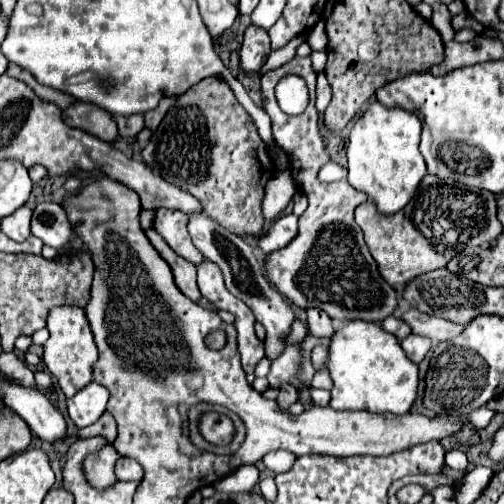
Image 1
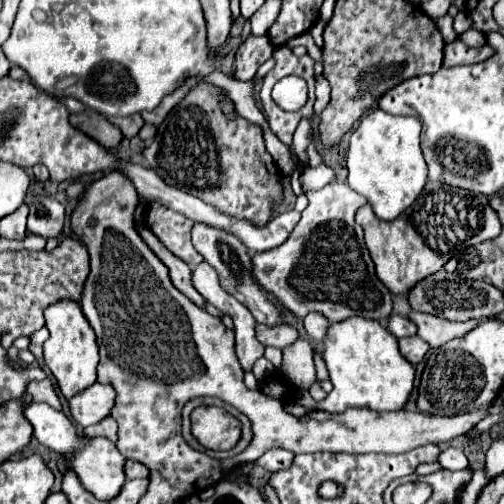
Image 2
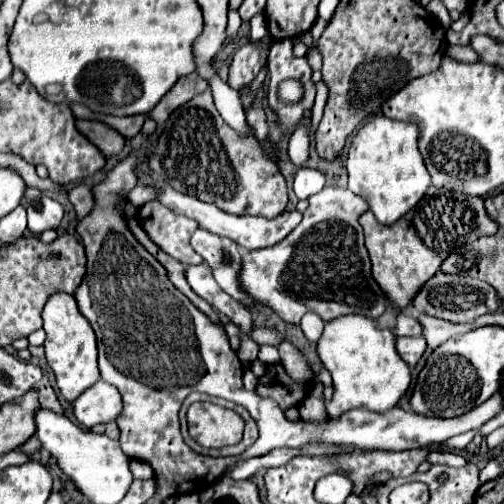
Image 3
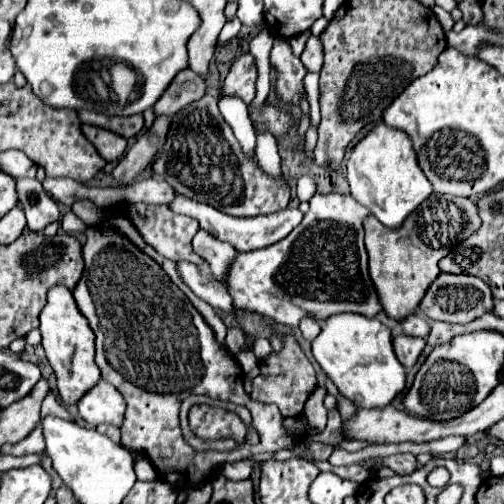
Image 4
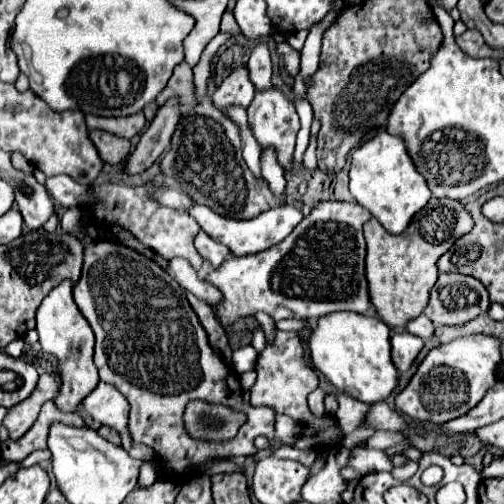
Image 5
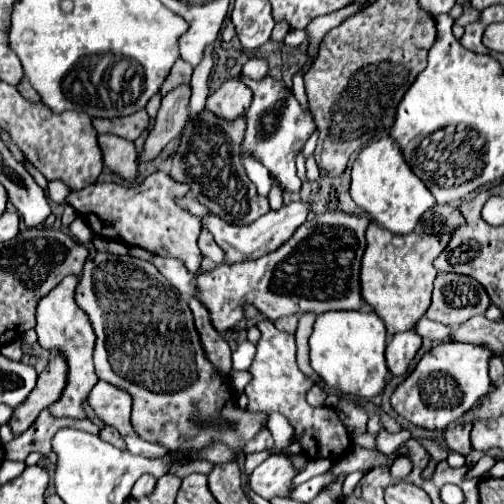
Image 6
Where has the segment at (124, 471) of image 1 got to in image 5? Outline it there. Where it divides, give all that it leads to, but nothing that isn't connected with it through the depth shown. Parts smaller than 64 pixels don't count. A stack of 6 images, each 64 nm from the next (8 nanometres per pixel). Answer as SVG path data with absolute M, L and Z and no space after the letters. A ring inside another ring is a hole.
M144 462L144 468L140 470L140 478L138 478L138 486L140 488L150 488L154 482L156 482L156 472L154 472L154 468L152 468L152 464L150 462Z

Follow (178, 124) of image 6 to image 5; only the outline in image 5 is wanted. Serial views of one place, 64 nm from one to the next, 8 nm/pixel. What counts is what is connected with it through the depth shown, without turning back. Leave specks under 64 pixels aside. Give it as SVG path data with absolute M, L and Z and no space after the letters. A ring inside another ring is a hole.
M170 98L164 106L160 106L150 128L142 134L136 150L130 154L126 162L124 166L126 174L140 174L158 160L158 156L170 146L170 140L178 128L180 116L182 116L180 102L176 98Z

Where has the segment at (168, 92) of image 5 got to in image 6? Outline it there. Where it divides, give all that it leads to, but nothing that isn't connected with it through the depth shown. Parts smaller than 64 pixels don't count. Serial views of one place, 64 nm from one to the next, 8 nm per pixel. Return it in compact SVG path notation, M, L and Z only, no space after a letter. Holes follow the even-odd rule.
M178 58L178 60L176 60L176 64L172 66L172 70L170 70L168 78L164 80L164 84L162 84L162 88L160 88L162 96L164 96L166 92L174 90L176 86L190 82L190 76L192 76L192 66L190 66L188 62L184 62L184 60L180 60L180 58Z

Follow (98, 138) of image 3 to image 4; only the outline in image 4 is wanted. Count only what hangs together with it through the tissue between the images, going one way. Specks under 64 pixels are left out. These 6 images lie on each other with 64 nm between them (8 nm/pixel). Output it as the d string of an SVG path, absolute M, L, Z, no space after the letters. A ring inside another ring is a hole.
M82 124L82 132L106 162L114 162L126 152L126 140L122 136L116 136L114 132L88 124Z

